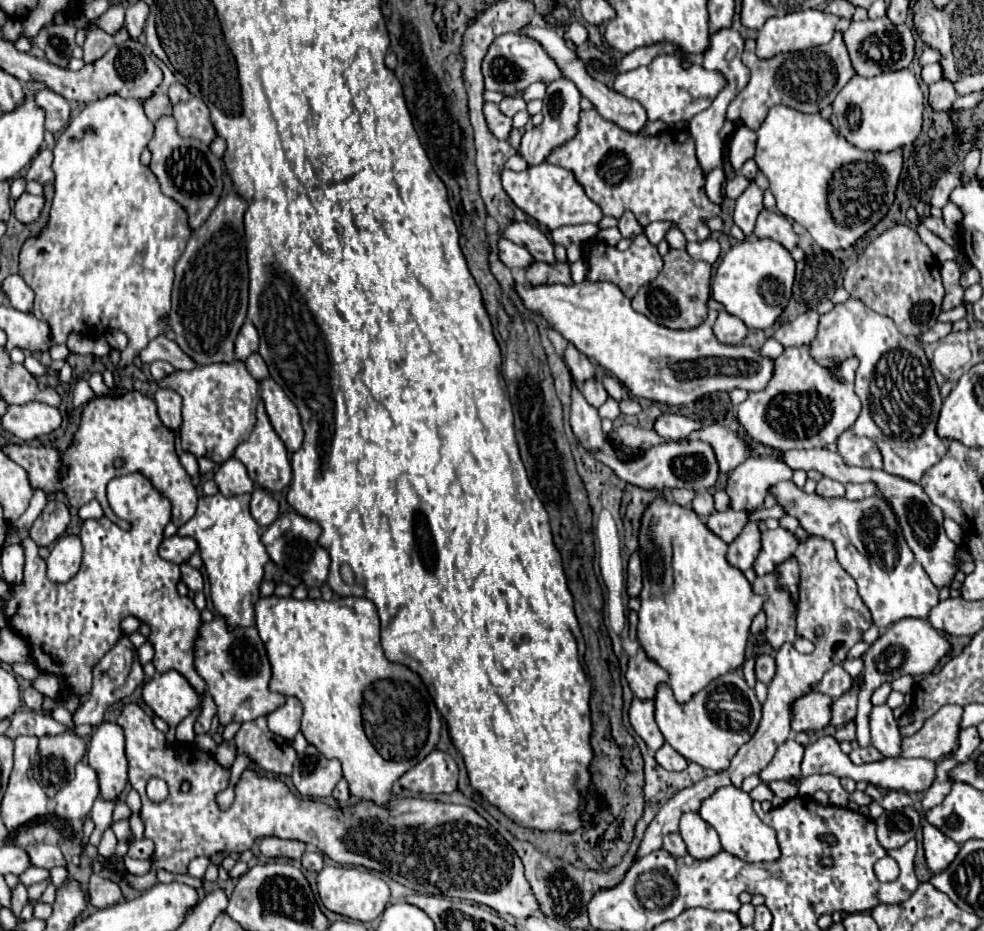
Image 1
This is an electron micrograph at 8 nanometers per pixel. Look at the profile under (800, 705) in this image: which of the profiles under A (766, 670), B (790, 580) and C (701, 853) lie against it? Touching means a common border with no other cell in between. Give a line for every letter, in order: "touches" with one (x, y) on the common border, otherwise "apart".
A: apart
B: apart
C: apart

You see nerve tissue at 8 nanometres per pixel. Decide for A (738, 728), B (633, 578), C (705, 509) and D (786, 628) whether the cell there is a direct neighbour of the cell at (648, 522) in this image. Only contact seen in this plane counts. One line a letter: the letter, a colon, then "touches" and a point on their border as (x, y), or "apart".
A: touches (697, 691)
B: touches (641, 577)
C: touches (697, 514)
D: touches (758, 594)

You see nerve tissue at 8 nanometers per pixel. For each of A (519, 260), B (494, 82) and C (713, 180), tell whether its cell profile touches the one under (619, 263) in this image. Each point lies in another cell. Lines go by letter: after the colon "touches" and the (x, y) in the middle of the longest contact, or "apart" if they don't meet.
A: apart
B: apart
C: apart

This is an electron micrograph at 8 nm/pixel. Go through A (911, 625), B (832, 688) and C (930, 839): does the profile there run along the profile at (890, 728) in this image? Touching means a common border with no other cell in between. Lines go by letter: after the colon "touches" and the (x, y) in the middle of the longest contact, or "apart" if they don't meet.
A: touches (869, 726)
B: apart
C: apart

